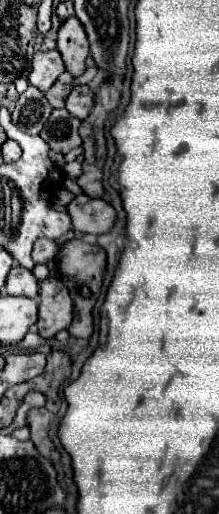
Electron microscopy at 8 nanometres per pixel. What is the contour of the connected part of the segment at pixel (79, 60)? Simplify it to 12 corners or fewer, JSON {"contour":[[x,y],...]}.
{"contour":[[77,17],[61,23],[57,49],[65,69],[85,71],[89,43]]}

